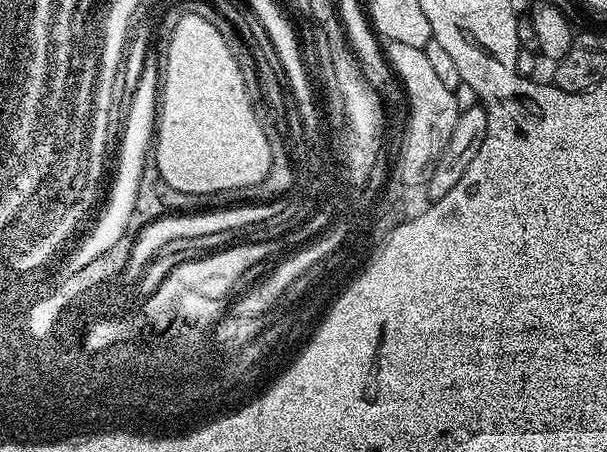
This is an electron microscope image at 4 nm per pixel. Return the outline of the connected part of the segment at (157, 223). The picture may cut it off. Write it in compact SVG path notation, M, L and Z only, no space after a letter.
M248 202L244 206L219 208L213 212L193 212L191 216L163 216L158 218L154 222L150 222L134 238L134 242L130 246L130 258L126 258L122 277L123 283L128 286L137 284L149 262L163 253L166 242L174 242L178 238L198 238L202 234L218 234L222 230L240 229L242 226L250 226L251 224L267 225L268 219L276 215L277 206L275 203L254 204Z

